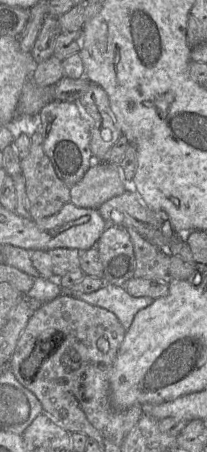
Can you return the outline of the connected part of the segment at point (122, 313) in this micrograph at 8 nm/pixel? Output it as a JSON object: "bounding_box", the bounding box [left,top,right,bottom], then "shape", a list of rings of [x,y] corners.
{"bounding_box":[63,283,154,330],"shape":[[[105,283],[91,293],[70,293],[70,291],[63,293],[113,312],[126,330],[129,329],[135,314],[154,300],[151,297],[131,296],[124,286]]]}

